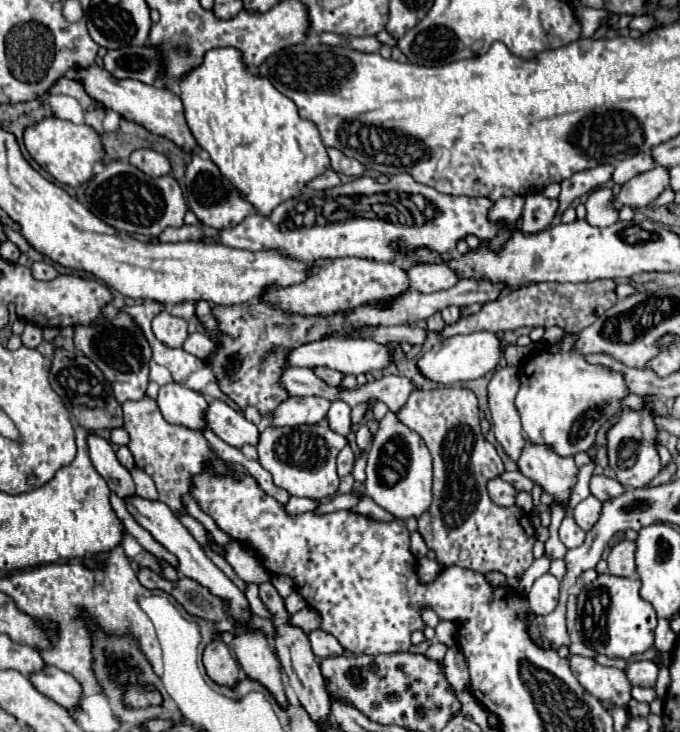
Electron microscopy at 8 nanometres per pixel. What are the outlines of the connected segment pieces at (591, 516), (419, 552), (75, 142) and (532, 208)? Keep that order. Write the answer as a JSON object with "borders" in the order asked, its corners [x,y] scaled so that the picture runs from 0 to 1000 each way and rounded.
{"borders":[[[[863,678],[857,686],[851,686],[851,689],[846,691],[843,708],[846,708],[846,713],[863,727],[863,724],[869,724],[869,719],[881,710],[884,694],[887,694],[887,689],[884,689],[875,678]]],[[[610,727],[610,730],[604,730],[604,754],[610,757],[610,762],[625,762],[625,757],[628,757],[628,746],[625,746],[625,740],[622,740],[622,735],[619,735],[619,730],[616,727]]],[[[81,158],[40,172],[34,180],[34,197],[60,230],[66,230],[81,246],[101,254],[116,254],[131,246],[137,240],[137,227],[151,216],[146,186],[134,172],[113,172],[101,164],[90,164]]],[[[799,265],[772,268],[769,284],[769,320],[787,320],[801,314],[822,287],[822,273],[801,270]]]]}

